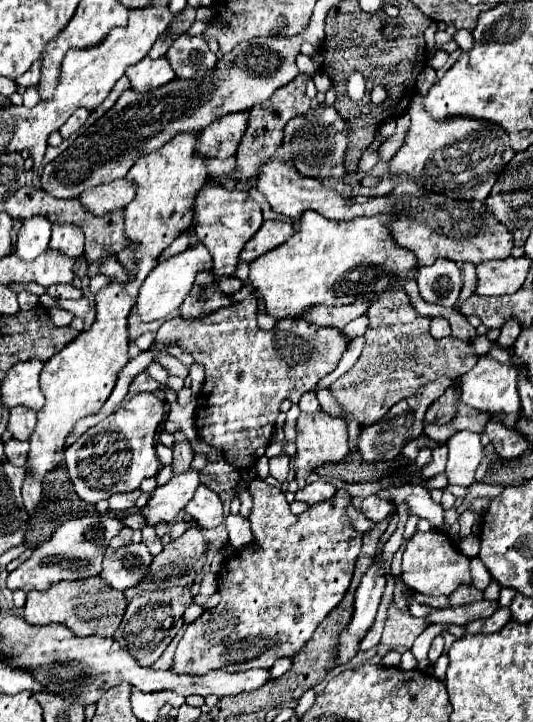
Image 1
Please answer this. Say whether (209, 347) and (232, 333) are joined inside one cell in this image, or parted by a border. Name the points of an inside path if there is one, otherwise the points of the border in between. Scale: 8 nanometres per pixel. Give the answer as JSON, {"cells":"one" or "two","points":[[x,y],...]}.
{"cells":"one","points":[[221,340]]}

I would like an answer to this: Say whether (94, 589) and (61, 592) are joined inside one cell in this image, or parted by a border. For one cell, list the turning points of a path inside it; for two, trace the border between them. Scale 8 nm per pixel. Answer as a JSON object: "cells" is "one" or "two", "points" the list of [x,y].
{"cells":"one","points":[[77,590]]}

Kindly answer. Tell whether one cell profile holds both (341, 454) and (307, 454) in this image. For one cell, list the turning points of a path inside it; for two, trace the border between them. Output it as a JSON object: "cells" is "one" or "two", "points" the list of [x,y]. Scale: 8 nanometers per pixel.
{"cells":"one","points":[[324,456]]}

